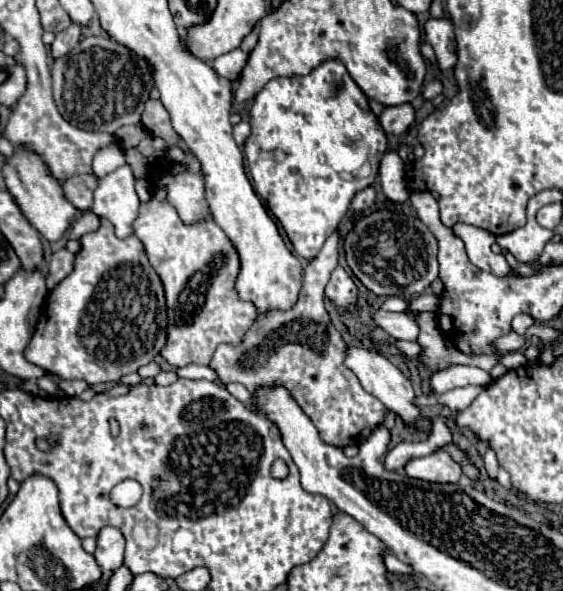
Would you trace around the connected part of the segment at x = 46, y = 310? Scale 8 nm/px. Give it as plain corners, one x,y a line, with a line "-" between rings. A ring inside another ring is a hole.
100,217
100,227
86,233
80,243
82,249
74,259
72,273
48,291
42,303
40,319
30,343
24,349
24,357
26,361
56,373
62,379
86,379
90,385
118,383
120,377
154,361
154,357
158,357
166,347
168,313
164,287
146,257
142,241
136,235
128,235
126,239
116,237
108,219

